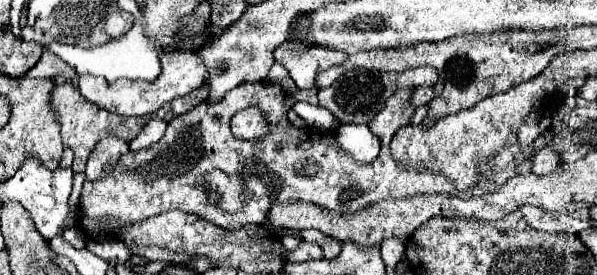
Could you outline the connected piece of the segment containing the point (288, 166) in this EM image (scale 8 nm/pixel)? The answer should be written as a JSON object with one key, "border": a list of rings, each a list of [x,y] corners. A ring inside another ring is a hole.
{"border":[[[238,85],[219,103],[205,101],[193,111],[171,119],[159,143],[137,153],[129,151],[101,181],[85,181],[79,203],[81,216],[78,226],[85,235],[87,232],[94,236],[107,235],[107,229],[119,231],[163,211],[179,209],[215,221],[219,227],[235,229],[247,223],[265,223],[273,201],[309,201],[339,213],[353,213],[369,203],[389,197],[403,199],[417,193],[455,193],[455,187],[443,173],[433,173],[425,165],[419,169],[407,169],[401,163],[395,163],[391,155],[389,143],[395,131],[407,127],[415,113],[415,107],[411,105],[413,89],[415,87],[397,89],[387,99],[377,117],[369,123],[371,133],[377,135],[381,141],[381,153],[373,163],[363,165],[339,147],[339,143],[335,141],[335,131],[323,133],[319,129],[317,133],[313,133],[293,127],[287,121],[289,107],[285,105],[285,93],[279,85]],[[251,104],[259,105],[265,113],[267,107],[269,111],[277,111],[269,113],[271,133],[267,139],[255,143],[237,141],[231,135],[229,121],[235,113]],[[289,161],[295,161],[295,165]],[[209,169],[223,169],[227,175],[243,177],[245,199],[243,207],[237,213],[223,213],[215,203],[207,201],[207,195],[201,189],[201,177],[209,173]]]}

